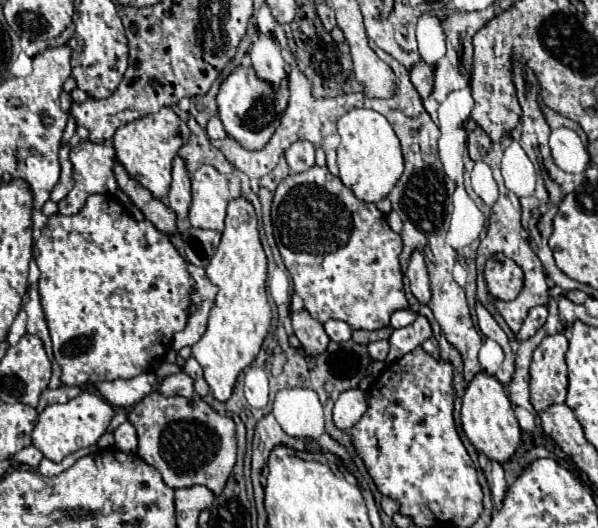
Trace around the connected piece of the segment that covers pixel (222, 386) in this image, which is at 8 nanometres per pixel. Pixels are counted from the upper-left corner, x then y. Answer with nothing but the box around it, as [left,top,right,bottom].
[192,196,272,402]

